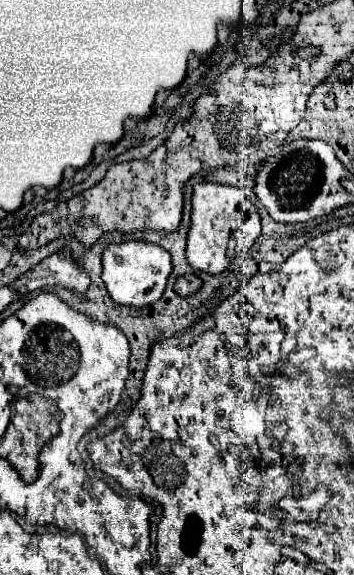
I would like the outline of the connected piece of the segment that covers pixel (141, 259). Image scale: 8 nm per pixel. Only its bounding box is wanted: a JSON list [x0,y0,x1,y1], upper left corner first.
[103,241,171,307]

